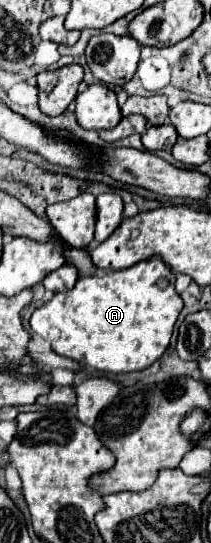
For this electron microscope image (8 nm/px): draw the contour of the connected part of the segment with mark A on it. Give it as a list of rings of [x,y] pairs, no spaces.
[[[151,258],[125,270],[103,272],[97,276],[79,278],[69,292],[55,294],[47,304],[37,308],[31,316],[31,330],[51,342],[53,352],[71,358],[79,364],[87,364],[105,372],[135,372],[151,366],[167,350],[173,326],[183,308],[181,296],[175,292],[175,274],[161,262]]]

